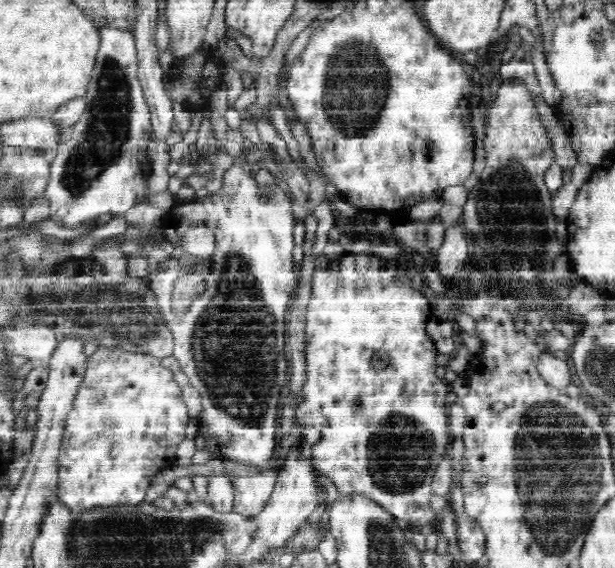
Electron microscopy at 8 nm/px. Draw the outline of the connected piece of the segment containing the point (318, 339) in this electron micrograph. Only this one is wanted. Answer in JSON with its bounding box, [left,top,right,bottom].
[296,253,450,529]

